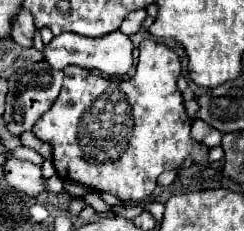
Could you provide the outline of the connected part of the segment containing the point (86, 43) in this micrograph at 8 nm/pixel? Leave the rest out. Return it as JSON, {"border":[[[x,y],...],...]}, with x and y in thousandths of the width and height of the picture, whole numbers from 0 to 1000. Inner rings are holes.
{"border":[[[475,130],[443,156],[410,156],[410,165],[344,165],[344,156],[311,156],[295,139],[262,139],[213,165],[213,182],[189,199],[180,216],[180,260],[221,294],[221,303],[262,303],[287,277],[336,286],[336,294],[393,294],[443,329],[508,329],[533,286],[541,286],[541,173],[533,156],[516,156],[508,139]]]}

